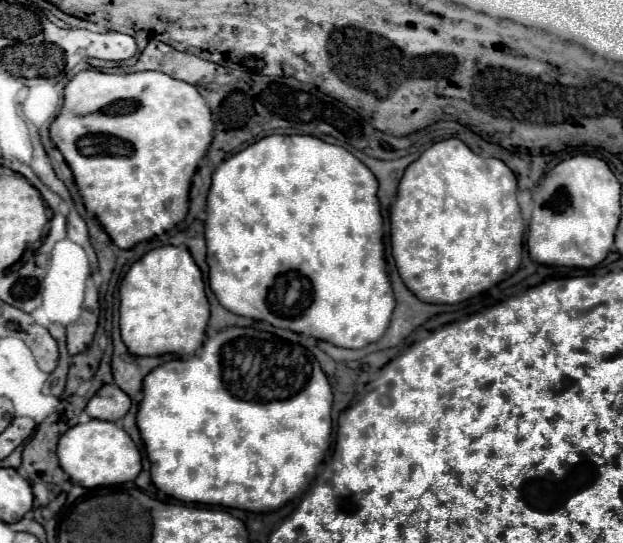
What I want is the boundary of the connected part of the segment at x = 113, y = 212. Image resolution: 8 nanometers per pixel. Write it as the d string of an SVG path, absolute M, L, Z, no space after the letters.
M89 69L67 83L63 109L51 123L51 141L71 167L87 211L103 223L119 249L131 249L135 243L171 231L185 219L191 177L211 147L213 131L211 111L193 85L157 71L109 75Z

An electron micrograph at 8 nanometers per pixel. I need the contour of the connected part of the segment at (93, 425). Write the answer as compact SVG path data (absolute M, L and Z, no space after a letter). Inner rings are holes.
M91 419L85 425L71 427L61 439L57 447L61 469L69 475L75 485L81 487L99 487L99 485L115 485L135 481L141 471L141 455L135 447L133 439L125 433L119 423Z

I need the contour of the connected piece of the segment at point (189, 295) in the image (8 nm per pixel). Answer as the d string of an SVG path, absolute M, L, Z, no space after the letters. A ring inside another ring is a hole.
M165 245L145 253L127 271L119 295L121 337L129 353L141 357L163 353L187 357L203 345L209 321L209 301L205 295L203 273L185 245Z

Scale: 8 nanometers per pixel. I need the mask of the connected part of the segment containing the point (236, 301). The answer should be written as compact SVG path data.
M269 135L261 141L249 145L247 149L239 151L237 155L223 161L213 171L211 191L207 195L207 221L205 221L205 241L207 241L207 263L209 263L209 287L217 295L219 303L243 317L251 317L257 321L267 321L273 327L289 329L293 333L301 333L307 337L315 337L321 341L329 341L337 347L347 349L361 349L373 341L377 341L391 319L395 297L391 291L391 283L385 271L385 257L383 257L383 217L379 211L377 199L379 183L375 175L347 149L339 145L325 143L311 135Z

